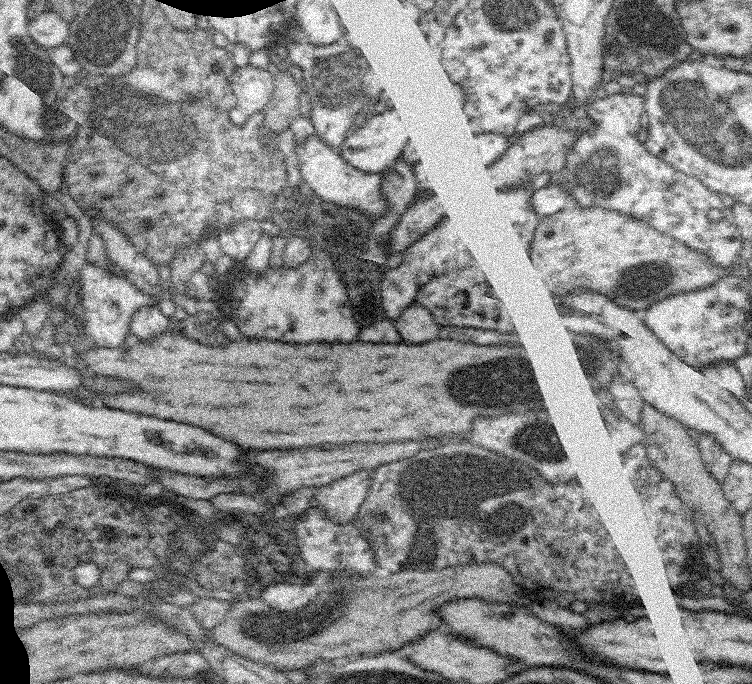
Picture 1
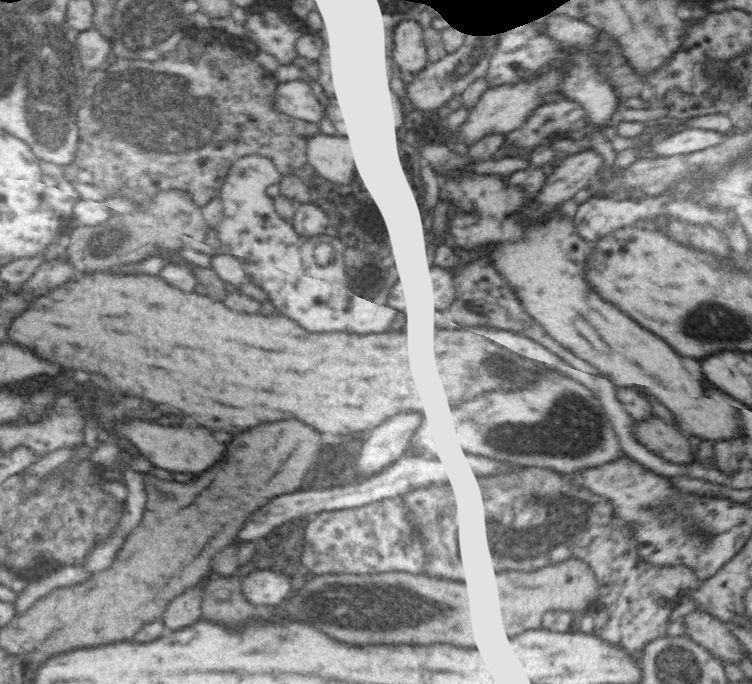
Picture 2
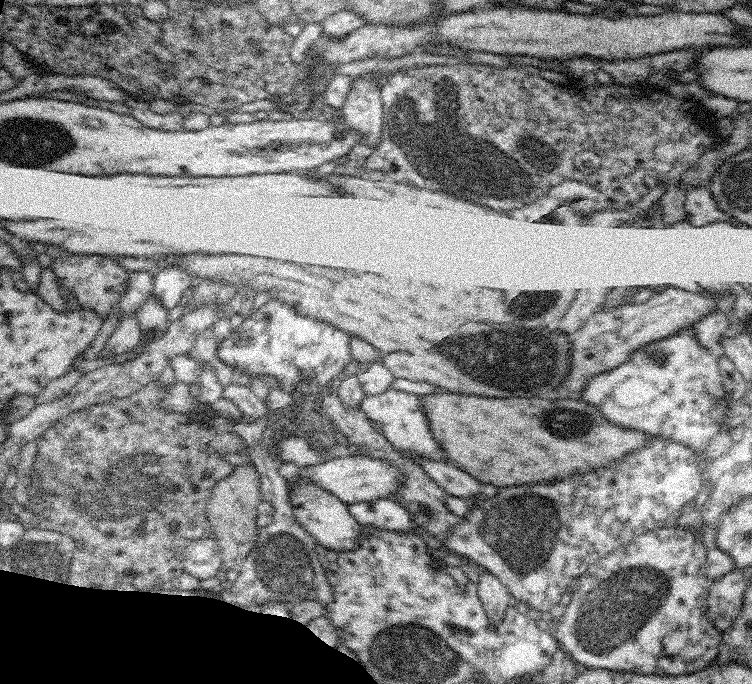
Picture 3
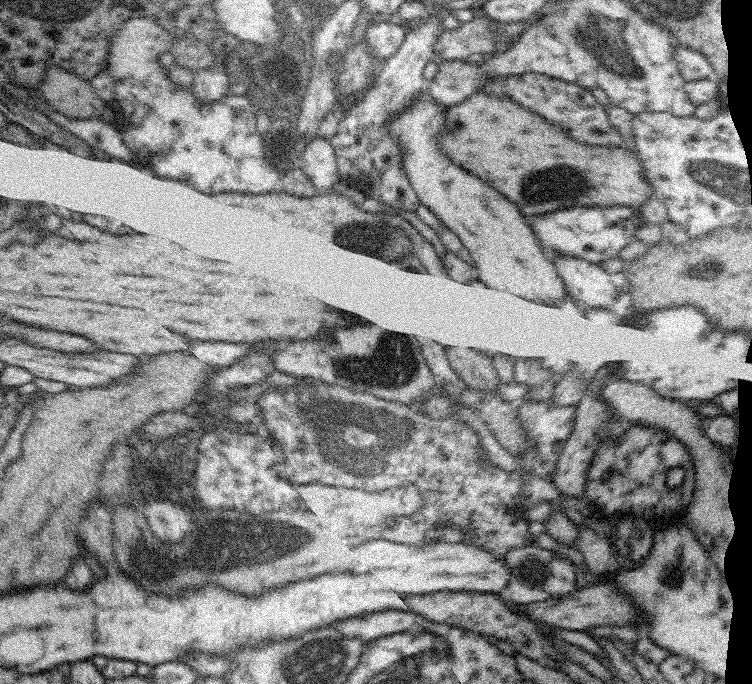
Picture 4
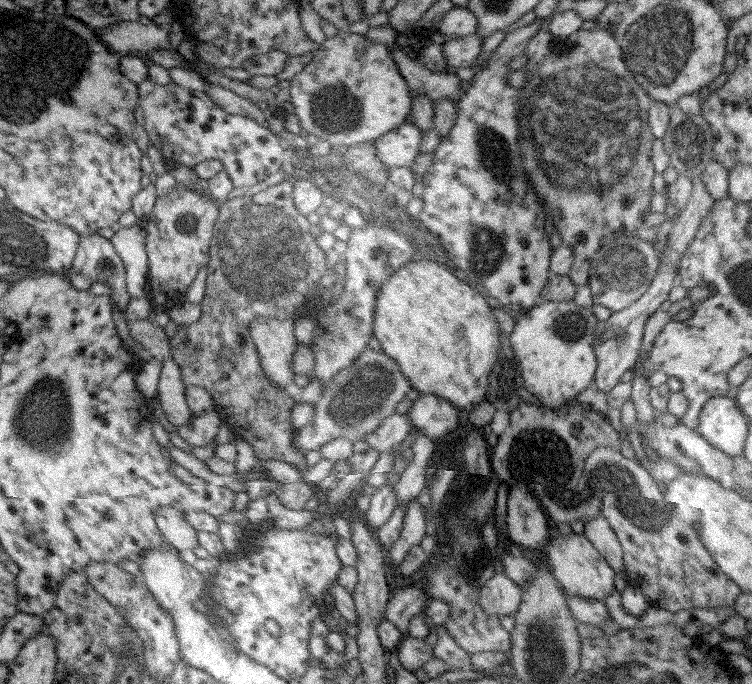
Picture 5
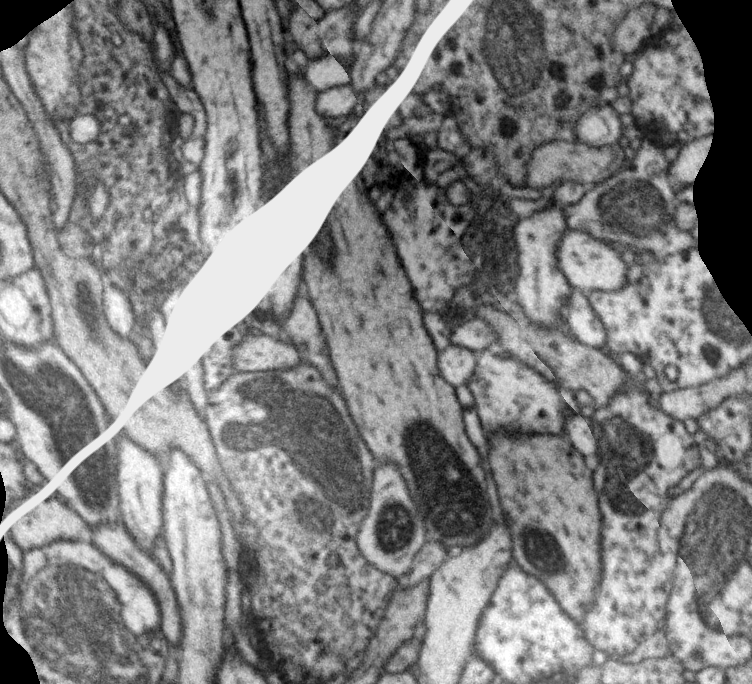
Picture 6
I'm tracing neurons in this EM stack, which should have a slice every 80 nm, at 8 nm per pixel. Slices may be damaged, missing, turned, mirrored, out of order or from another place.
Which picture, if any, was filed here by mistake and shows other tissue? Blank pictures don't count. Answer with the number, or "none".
5

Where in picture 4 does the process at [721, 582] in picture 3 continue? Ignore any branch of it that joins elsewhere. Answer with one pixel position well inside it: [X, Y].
[694, 66]

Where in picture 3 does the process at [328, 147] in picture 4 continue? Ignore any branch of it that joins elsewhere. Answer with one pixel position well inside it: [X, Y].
[375, 378]

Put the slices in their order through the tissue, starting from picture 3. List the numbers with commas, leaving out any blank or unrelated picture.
3, 6, 1, 4, 2

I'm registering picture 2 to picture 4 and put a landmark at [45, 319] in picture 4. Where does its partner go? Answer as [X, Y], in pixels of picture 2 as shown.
[142, 380]

